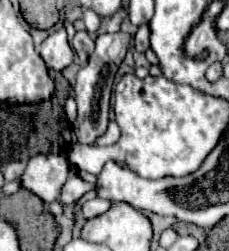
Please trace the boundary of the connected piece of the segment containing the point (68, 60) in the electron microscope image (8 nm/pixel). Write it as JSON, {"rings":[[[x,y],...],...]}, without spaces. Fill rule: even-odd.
{"rings":[[[56,30],[52,32],[40,46],[40,56],[44,58],[48,68],[54,70],[64,70],[66,66],[72,64],[74,52],[66,40],[66,30]]]}

